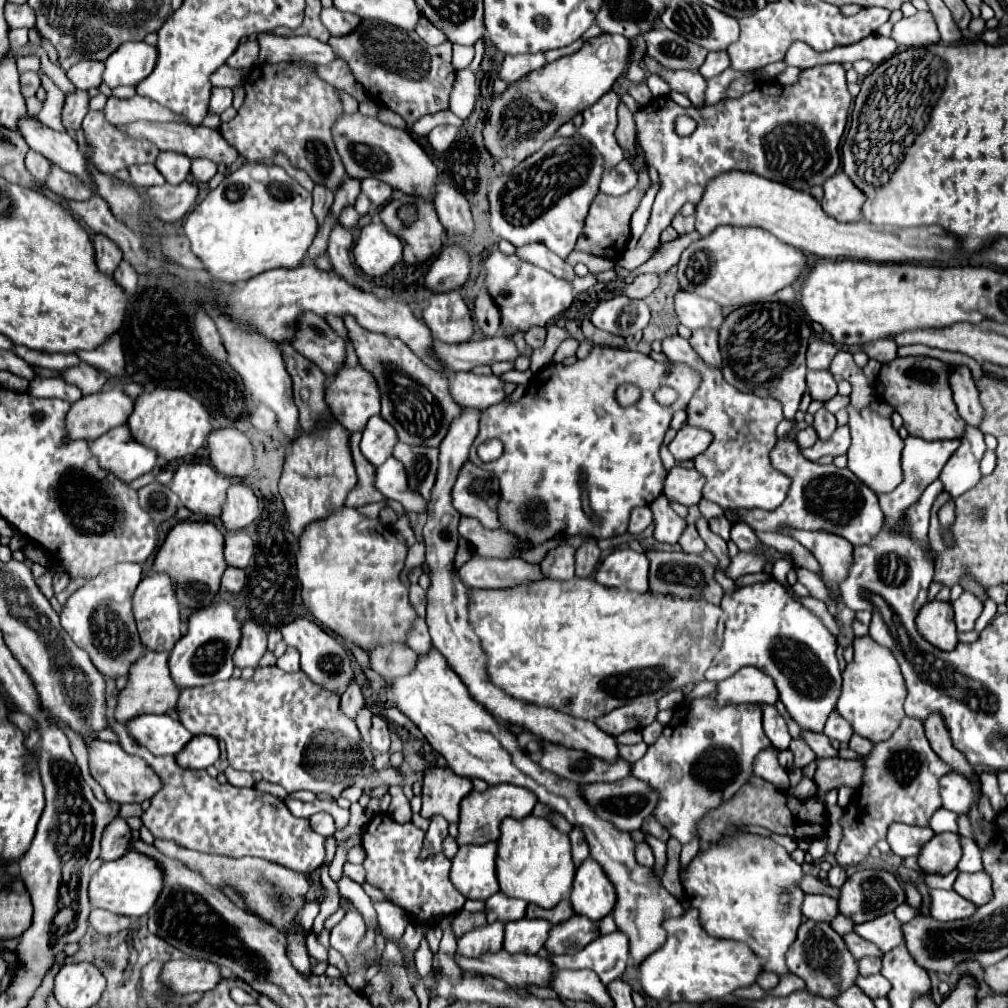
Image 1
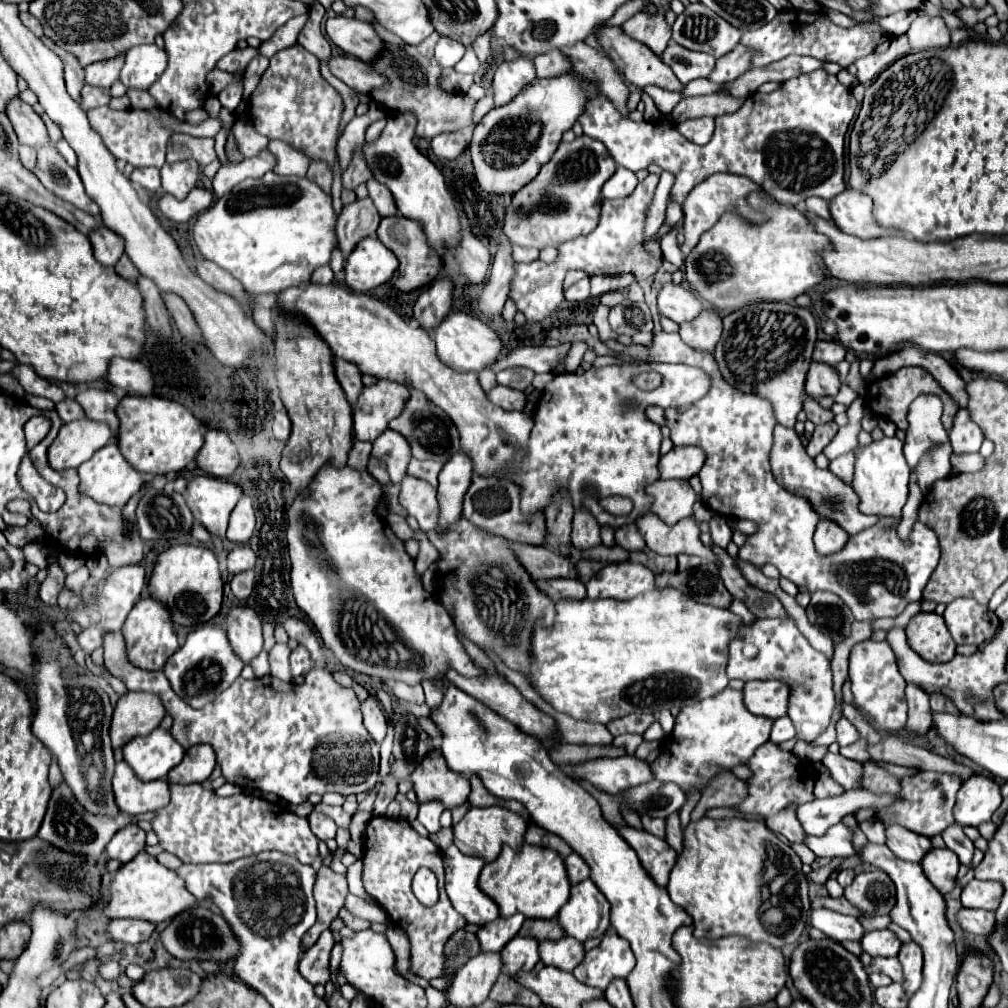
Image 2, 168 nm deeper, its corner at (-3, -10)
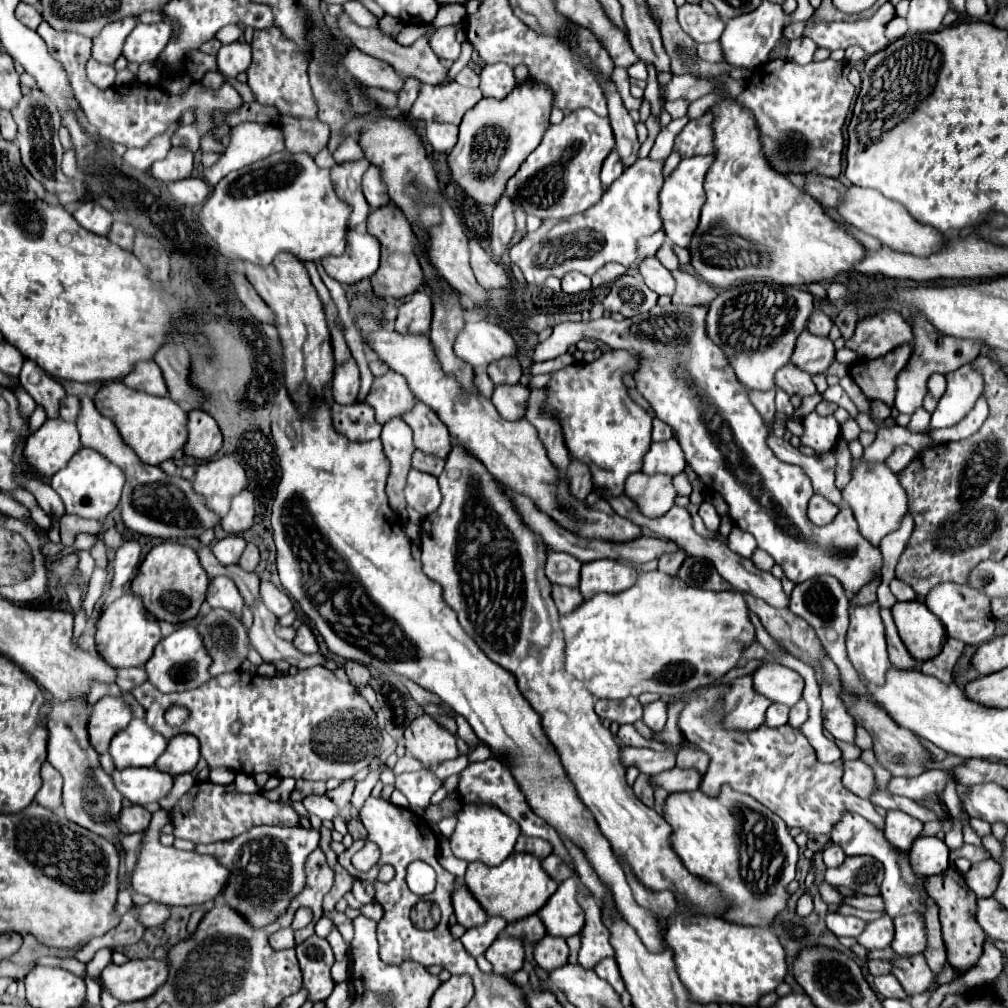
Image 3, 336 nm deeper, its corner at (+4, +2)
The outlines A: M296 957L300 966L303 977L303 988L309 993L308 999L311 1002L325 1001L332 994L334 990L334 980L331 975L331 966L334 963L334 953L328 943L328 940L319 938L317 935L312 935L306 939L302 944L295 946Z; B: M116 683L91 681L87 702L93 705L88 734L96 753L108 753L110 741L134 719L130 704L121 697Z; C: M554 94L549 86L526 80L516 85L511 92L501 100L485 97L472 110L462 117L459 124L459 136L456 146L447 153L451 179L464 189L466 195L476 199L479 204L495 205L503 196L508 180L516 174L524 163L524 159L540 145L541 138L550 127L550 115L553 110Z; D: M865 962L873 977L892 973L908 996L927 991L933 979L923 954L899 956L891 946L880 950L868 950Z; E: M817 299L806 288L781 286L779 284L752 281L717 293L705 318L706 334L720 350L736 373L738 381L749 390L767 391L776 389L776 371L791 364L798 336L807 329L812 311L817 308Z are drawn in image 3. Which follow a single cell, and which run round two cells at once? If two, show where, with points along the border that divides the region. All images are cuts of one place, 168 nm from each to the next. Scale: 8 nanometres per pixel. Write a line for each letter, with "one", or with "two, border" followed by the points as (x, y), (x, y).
A: one
B: two, border (120, 696), (107, 694), (92, 704)
C: one
D: two, border (866, 962), (869, 959), (885, 959), (890, 965), (891, 972)
E: one

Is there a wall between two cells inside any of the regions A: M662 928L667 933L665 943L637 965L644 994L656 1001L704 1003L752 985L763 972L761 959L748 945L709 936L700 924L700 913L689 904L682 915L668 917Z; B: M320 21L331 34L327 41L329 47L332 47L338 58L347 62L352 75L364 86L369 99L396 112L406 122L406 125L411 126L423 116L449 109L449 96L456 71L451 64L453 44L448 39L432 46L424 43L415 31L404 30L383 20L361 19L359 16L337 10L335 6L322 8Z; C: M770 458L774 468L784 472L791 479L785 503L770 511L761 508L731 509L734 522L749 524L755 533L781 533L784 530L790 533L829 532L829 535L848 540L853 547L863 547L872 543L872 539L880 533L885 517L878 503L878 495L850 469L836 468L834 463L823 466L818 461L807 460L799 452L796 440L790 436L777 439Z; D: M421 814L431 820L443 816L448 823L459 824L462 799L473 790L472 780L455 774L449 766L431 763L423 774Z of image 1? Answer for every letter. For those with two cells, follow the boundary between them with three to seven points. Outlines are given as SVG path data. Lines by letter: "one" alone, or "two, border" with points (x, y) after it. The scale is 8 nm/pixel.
A: one
B: two, border (361, 19), (351, 31), (339, 36), (330, 35)
C: one
D: one

